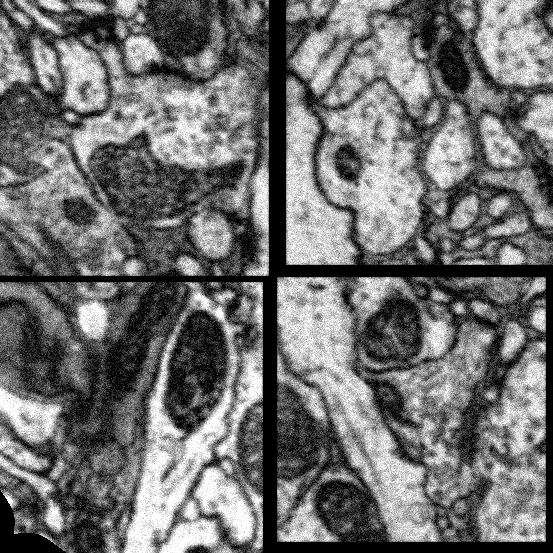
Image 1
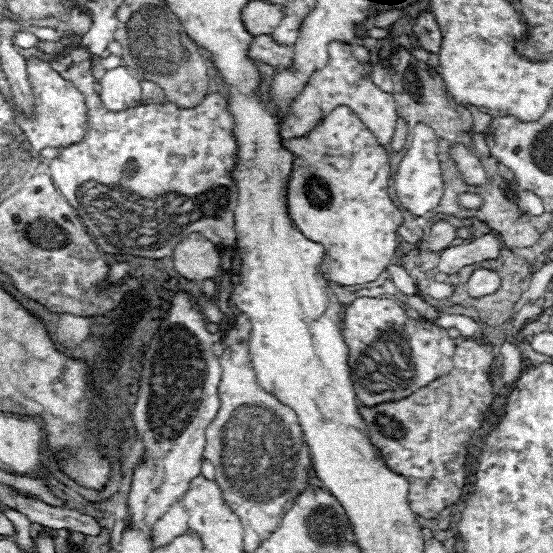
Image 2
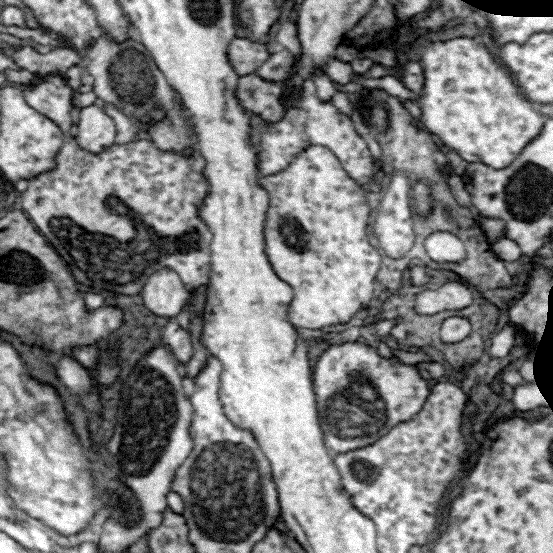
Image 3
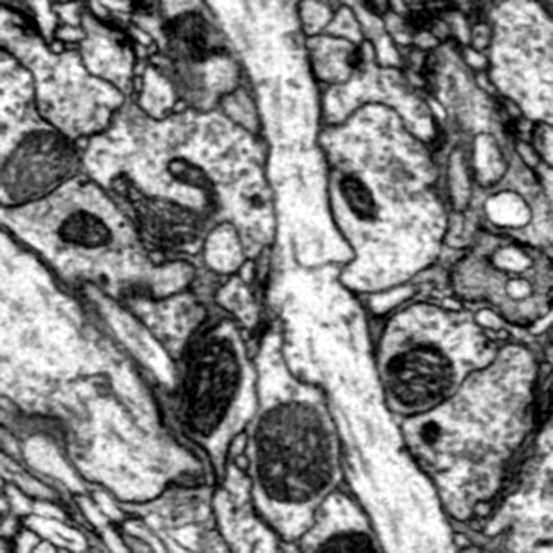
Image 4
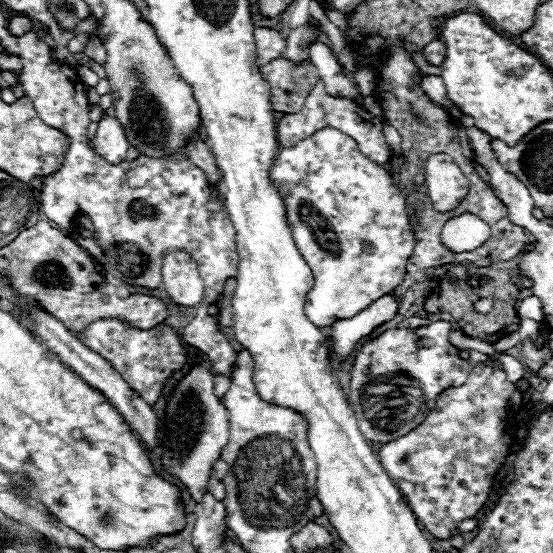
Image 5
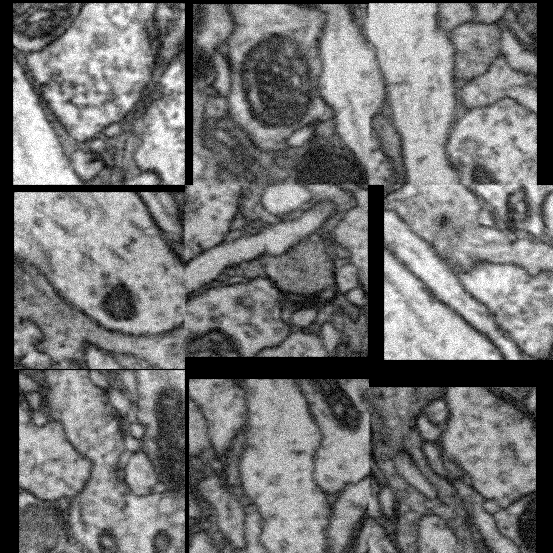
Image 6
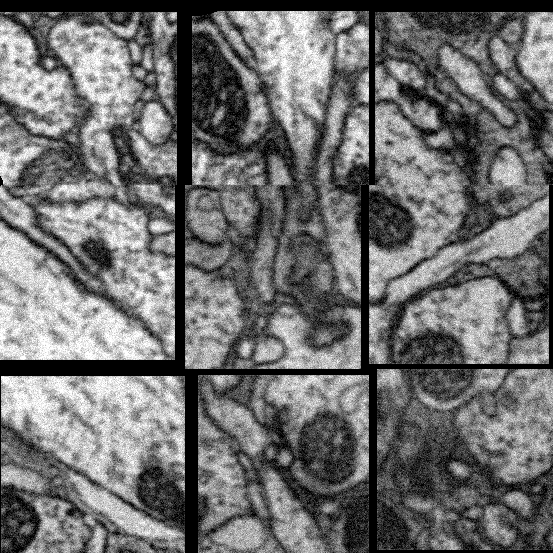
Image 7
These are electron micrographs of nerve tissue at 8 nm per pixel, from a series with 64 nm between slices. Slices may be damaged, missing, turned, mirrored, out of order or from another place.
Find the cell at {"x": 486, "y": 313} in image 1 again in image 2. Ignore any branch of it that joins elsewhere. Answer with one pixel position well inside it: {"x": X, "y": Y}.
{"x": 469, "y": 328}

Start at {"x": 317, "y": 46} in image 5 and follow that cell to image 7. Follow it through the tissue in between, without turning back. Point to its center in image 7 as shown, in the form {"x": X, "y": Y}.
{"x": 409, "y": 75}

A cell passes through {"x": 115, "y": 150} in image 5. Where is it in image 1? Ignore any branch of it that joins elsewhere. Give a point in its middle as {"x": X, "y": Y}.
{"x": 141, "y": 55}

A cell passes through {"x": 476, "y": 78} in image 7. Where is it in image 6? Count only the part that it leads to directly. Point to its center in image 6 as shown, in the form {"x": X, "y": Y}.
{"x": 405, "y": 465}

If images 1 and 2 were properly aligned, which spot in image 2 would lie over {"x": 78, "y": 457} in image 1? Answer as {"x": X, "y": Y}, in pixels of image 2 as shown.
{"x": 60, "y": 474}

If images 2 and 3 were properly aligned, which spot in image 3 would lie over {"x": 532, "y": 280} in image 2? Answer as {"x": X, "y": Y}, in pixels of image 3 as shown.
{"x": 503, "y": 327}

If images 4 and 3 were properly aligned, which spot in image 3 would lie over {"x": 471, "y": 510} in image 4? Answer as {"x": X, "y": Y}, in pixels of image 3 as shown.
{"x": 407, "y": 550}

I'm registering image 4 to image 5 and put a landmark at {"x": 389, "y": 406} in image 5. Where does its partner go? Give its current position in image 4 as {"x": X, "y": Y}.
{"x": 418, "y": 381}

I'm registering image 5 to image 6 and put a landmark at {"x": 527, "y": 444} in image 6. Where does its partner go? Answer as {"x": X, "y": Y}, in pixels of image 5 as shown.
{"x": 532, "y": 80}

